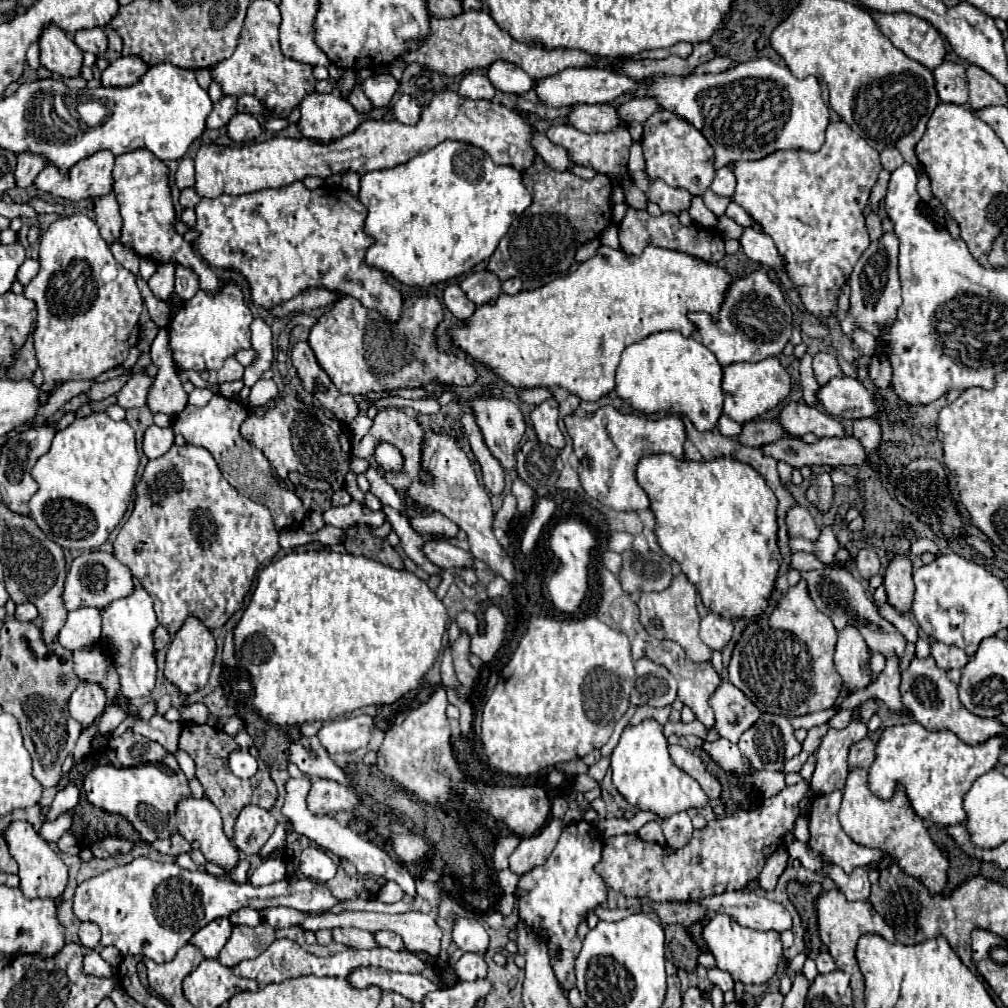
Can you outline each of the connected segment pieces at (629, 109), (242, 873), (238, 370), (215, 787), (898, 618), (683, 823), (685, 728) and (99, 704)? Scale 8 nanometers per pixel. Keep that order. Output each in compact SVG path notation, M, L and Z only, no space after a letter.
M643 98L643 100L631 100L631 102L625 102L625 104L619 104L617 108L617 114L619 118L629 124L629 122L645 122L653 112L661 110L659 104L653 100L653 98Z
M241 860L233 870L229 870L231 880L235 880L237 884L245 884L247 882L247 868L249 868L249 862Z
M227 358L221 370L217 370L217 382L233 382L237 378L243 378L243 366L235 358Z
M191 724L191 726L183 726L181 738L179 738L179 748L185 750L197 766L197 778L205 788L205 796L219 808L221 816L223 816L223 830L227 838L233 838L233 822L237 820L237 814L247 806L247 804L257 804L263 806L265 810L271 810L275 800L277 800L277 788L269 776L269 768L265 766L263 760L259 757L257 776L249 778L249 780L241 780L237 776L231 774L231 770L227 768L227 756L233 751L240 749L239 745L231 738L229 734L225 734L219 728L211 728L207 724Z
M885 602L885 606L881 608L881 614L909 640L909 642L917 642L917 624L909 618L909 616L903 616L903 614L899 614L893 606L889 606L887 602Z
M677 812L669 818L663 818L661 828L663 828L667 844L671 844L673 848L685 846L693 832L693 824L691 824L691 818L687 816L687 812Z
M681 720L679 722L665 722L663 732L665 732L665 736L671 736L671 734L677 734L677 736L695 734L697 736L697 722L691 722L691 724L683 724Z
M81 682L69 698L69 712L83 726L89 726L105 710L105 706L105 688L91 682Z

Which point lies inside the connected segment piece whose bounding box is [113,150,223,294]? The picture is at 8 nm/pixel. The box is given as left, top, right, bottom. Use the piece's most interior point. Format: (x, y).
(141, 188)

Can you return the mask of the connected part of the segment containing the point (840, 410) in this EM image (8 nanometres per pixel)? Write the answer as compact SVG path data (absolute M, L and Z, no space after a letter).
M833 378L817 392L819 402L831 416L837 418L877 418L879 408L873 394L857 378Z

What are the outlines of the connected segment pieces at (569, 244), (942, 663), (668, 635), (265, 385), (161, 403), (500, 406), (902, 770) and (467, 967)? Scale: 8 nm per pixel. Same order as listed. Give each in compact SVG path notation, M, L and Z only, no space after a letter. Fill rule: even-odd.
M541 156L535 158L533 166L529 166L523 172L523 184L529 190L529 194L533 196L533 204L521 214L519 218L519 226L511 228L507 232L507 236L499 242L497 250L493 252L487 268L499 276L501 282L509 280L509 278L519 278L523 282L527 280L535 280L535 278L545 278L545 276L559 276L565 274L571 264L575 262L575 250L591 240L597 238L611 222L611 178L605 174L597 174L593 180L585 180L579 178L571 172L555 172L551 170Z
M933 642L931 644L931 656L935 658L937 666L943 668L943 670L949 670L949 668L963 668L969 658L967 654L957 648L957 646L947 646L943 642Z
M677 574L677 576L673 576L673 582L669 584L669 588L661 590L661 592L641 592L639 602L637 602L639 610L641 610L639 620L641 620L643 628L649 634L653 634L655 638L661 638L661 634L663 634L665 640L677 642L685 650L689 660L705 662L705 660L711 658L711 650L699 638L699 614L695 610L695 596L697 596L695 586L687 580L687 576L685 574ZM655 616L661 620L661 626L663 626L663 630L659 630L659 632L649 624Z
M257 380L257 384L251 388L251 394L249 394L249 400L247 404L257 408L257 406L265 406L269 404L275 396L279 394L279 388L273 380Z
M161 328L151 344L151 360L157 366L155 382L147 396L147 406L153 414L163 412L175 418L187 406L187 392L183 390L177 366L171 360L171 350L167 344L167 328Z
M475 396L461 402L473 408L491 454L501 462L505 470L513 470L515 450L525 434L525 420L519 406L511 400L493 396Z
M911 722L911 724L903 724L903 726L893 726L881 732L881 740L877 742L877 758L873 762L873 766L869 768L869 788L875 796L879 798L891 798L891 792L895 788L895 780L901 782L907 788L907 796L911 800L911 806L915 810L917 816L927 818L935 824L943 824L943 826L957 826L965 822L965 808L963 808L963 798L969 790L969 786L983 774L987 774L989 770L993 770L999 762L999 754L1005 748L1007 738L1003 734L991 736L989 740L977 744L977 746L969 746L965 742L961 742L957 738L957 734L953 734L951 730L937 730L937 732L929 732L925 730L921 724Z
M463 954L461 960L455 964L455 972L463 982L475 982L479 978L487 978L487 964L483 956L477 954Z

